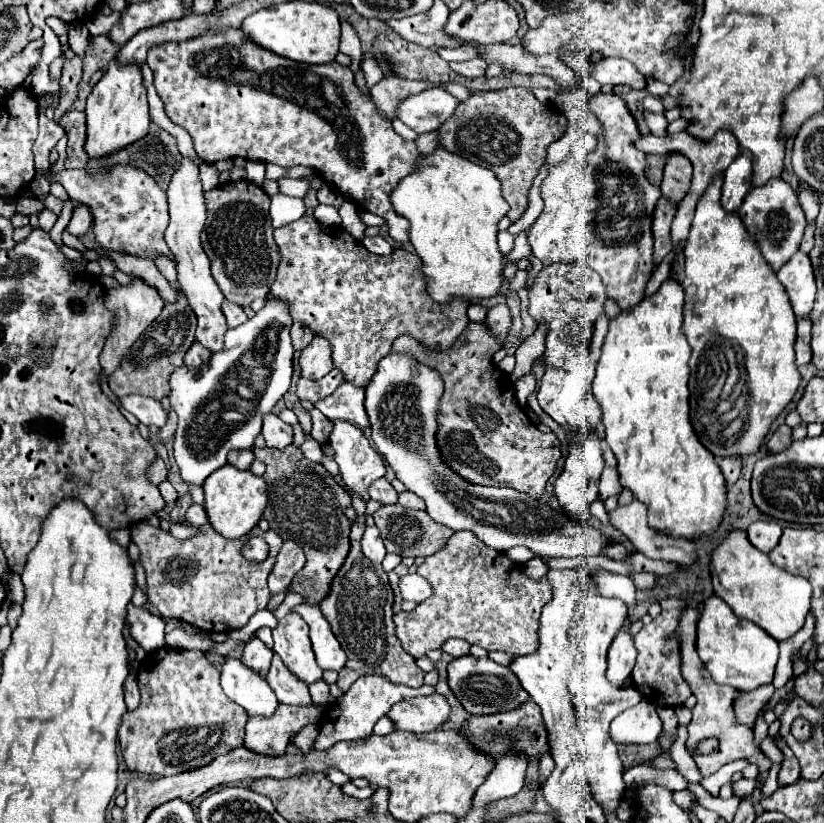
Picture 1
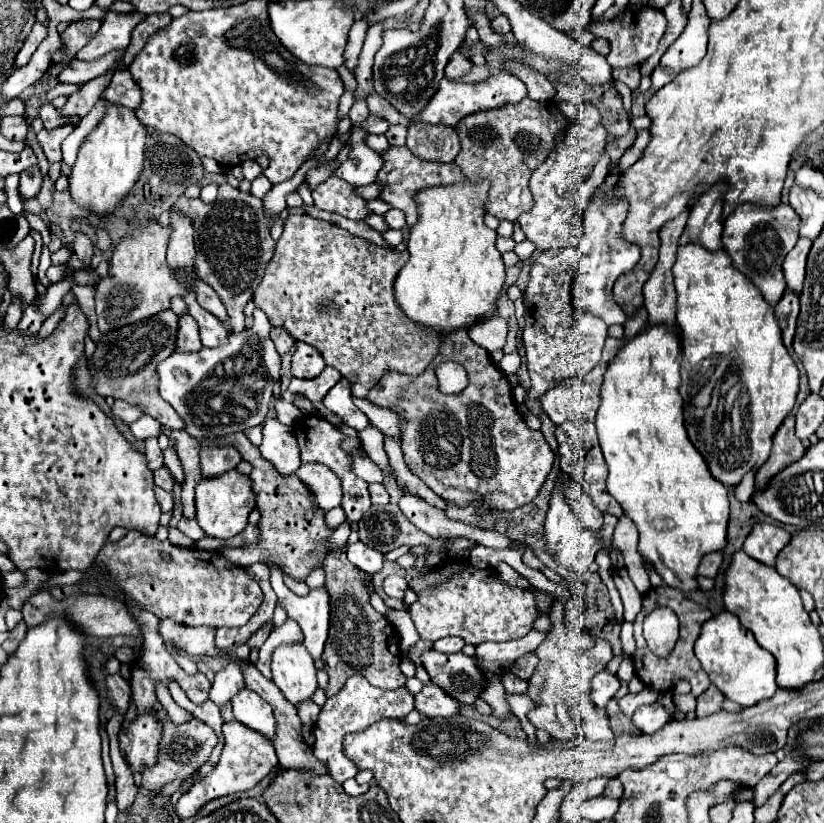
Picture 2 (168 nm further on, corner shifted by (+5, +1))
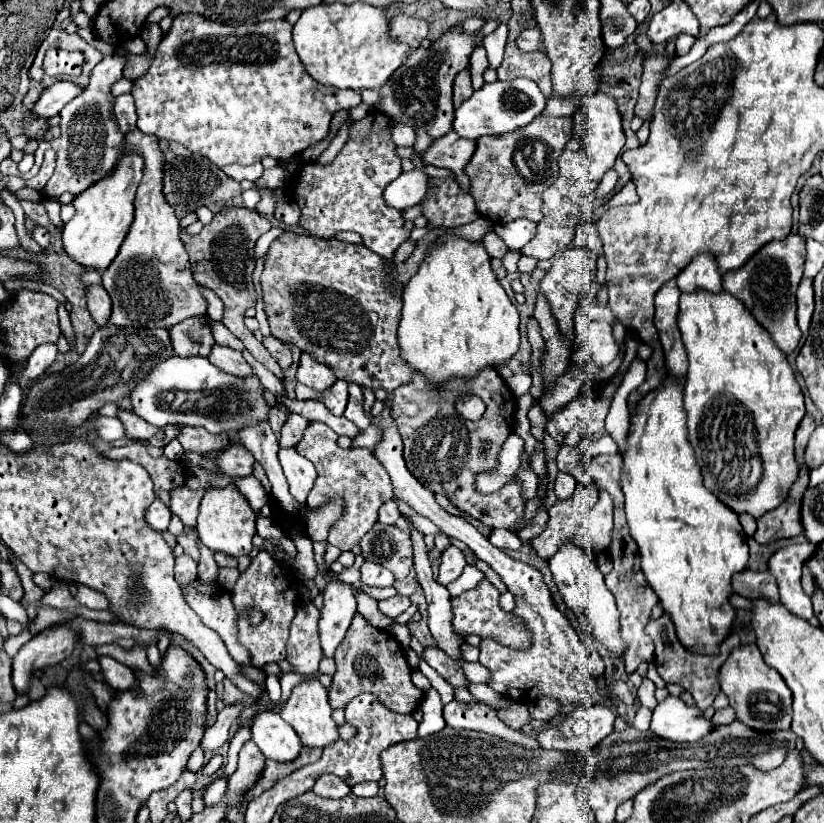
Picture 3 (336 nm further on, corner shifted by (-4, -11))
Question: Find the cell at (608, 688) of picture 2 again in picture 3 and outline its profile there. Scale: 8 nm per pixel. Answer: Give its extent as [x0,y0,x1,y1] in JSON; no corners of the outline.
[538,703,614,753]

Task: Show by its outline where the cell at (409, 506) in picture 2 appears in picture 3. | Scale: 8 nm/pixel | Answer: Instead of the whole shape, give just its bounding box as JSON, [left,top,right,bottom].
[438,545,466,585]

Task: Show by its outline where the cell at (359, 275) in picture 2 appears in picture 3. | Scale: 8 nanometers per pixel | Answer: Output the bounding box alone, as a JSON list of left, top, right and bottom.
[260,231,432,391]

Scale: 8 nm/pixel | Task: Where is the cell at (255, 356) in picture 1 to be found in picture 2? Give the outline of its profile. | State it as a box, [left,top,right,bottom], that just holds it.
[157,307,281,439]

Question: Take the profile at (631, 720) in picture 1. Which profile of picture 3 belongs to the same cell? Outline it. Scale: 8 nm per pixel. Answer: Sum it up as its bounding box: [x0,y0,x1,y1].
[650,695,712,743]

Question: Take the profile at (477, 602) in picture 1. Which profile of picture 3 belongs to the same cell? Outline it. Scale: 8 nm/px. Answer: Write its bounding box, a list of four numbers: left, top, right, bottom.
[450,579,532,651]

